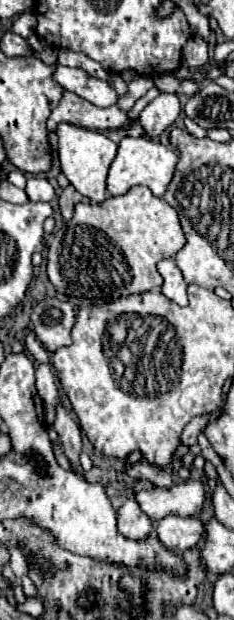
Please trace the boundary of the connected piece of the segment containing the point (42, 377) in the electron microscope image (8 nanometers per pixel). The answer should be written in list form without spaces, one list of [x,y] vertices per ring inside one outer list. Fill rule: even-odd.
[[[39,365],[35,375],[37,375],[37,393],[45,403],[45,421],[47,421],[47,425],[51,425],[55,419],[55,405],[61,405],[55,377],[53,377],[53,371],[49,365]]]

